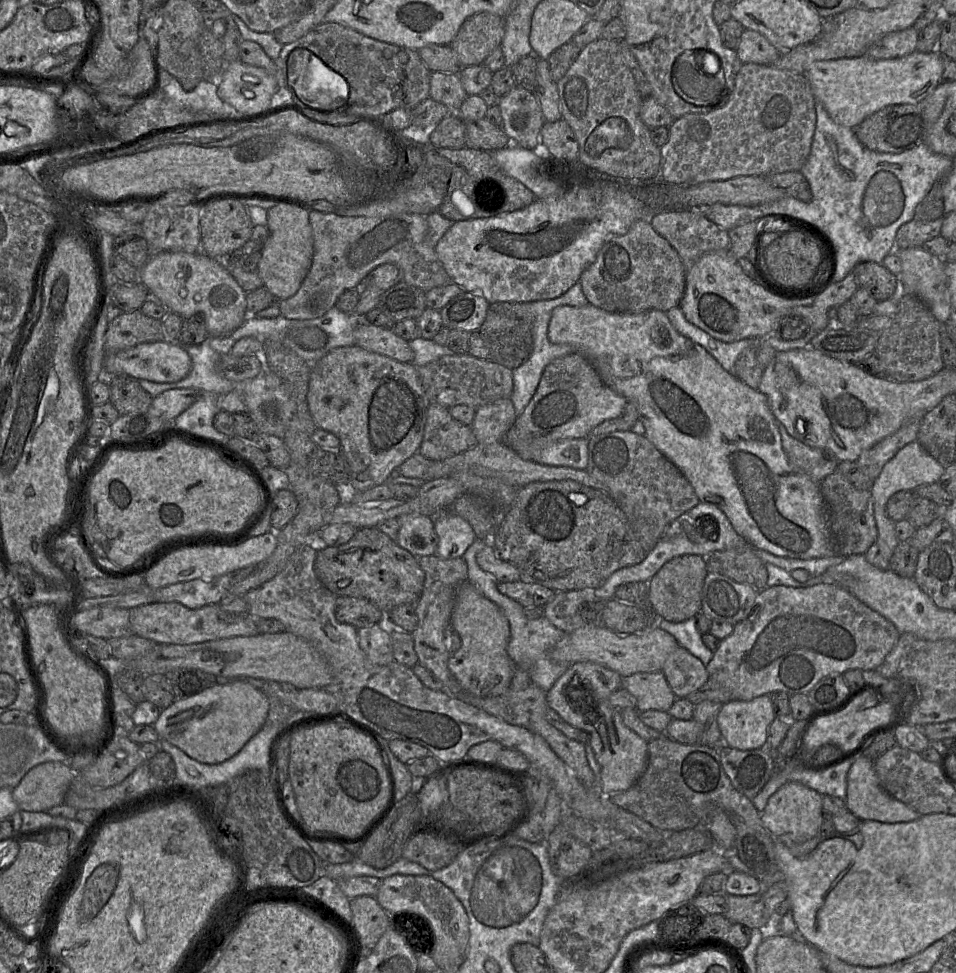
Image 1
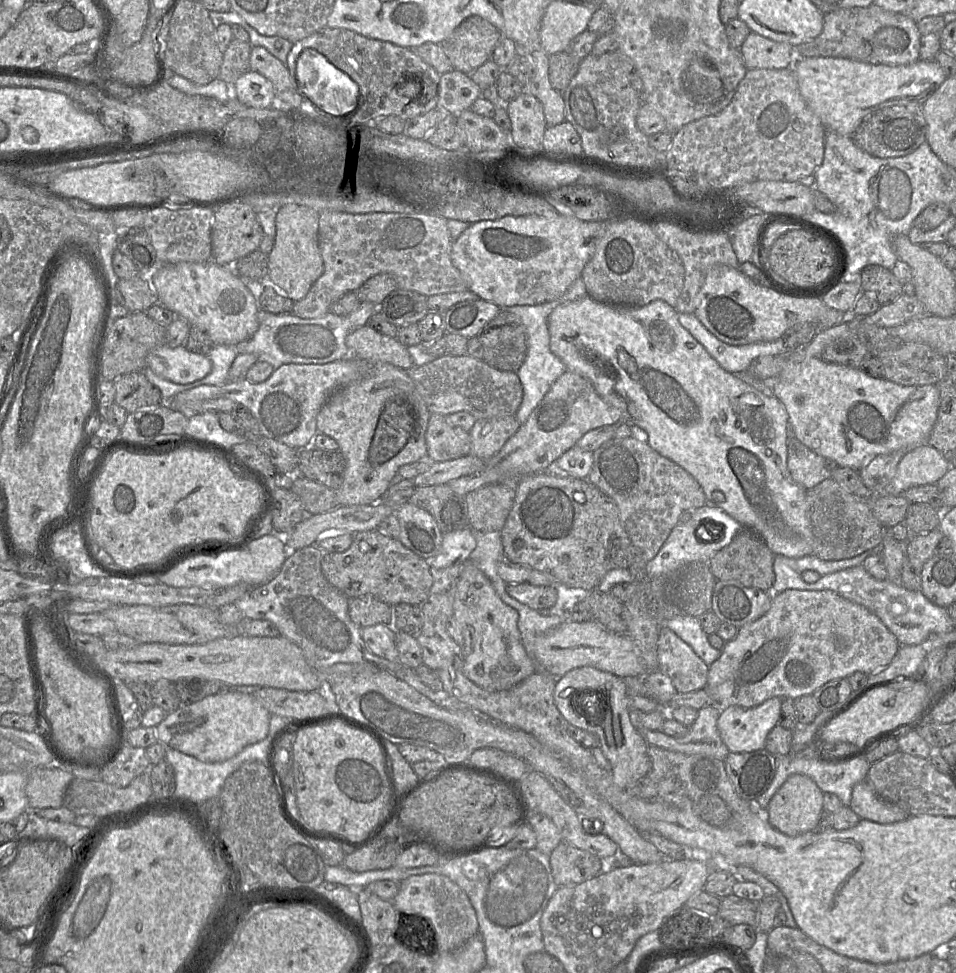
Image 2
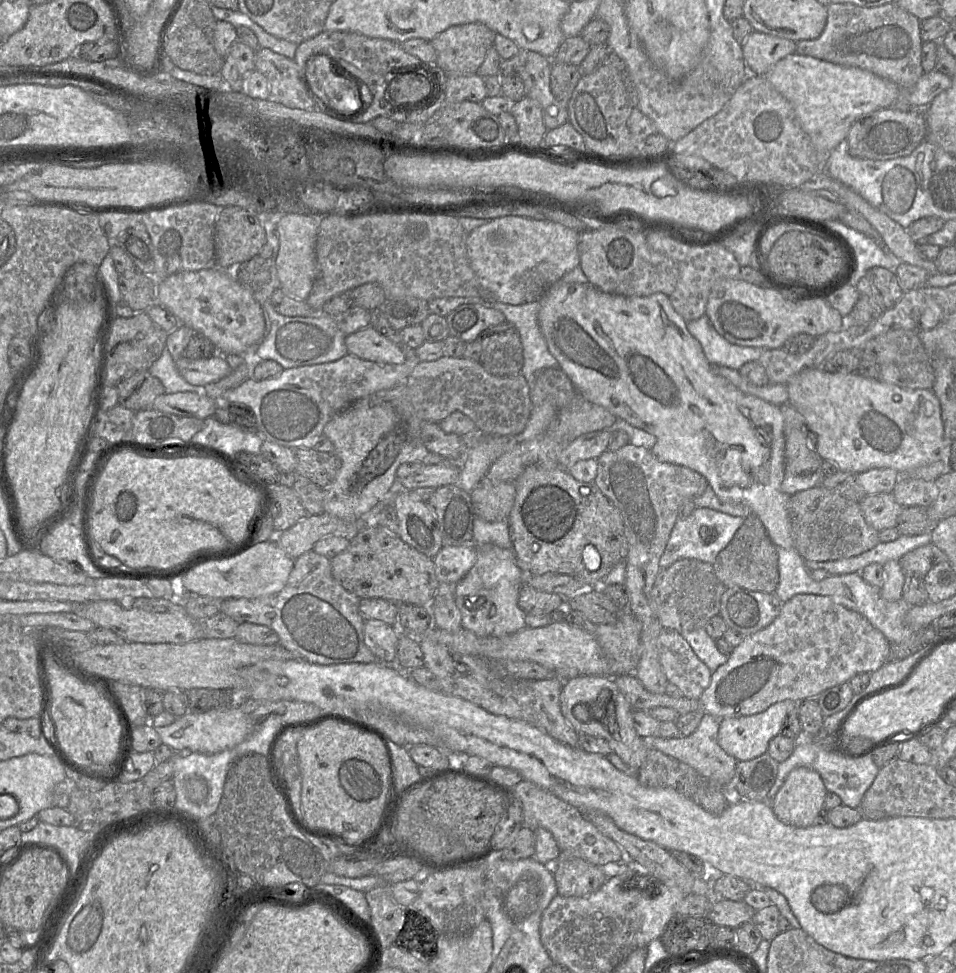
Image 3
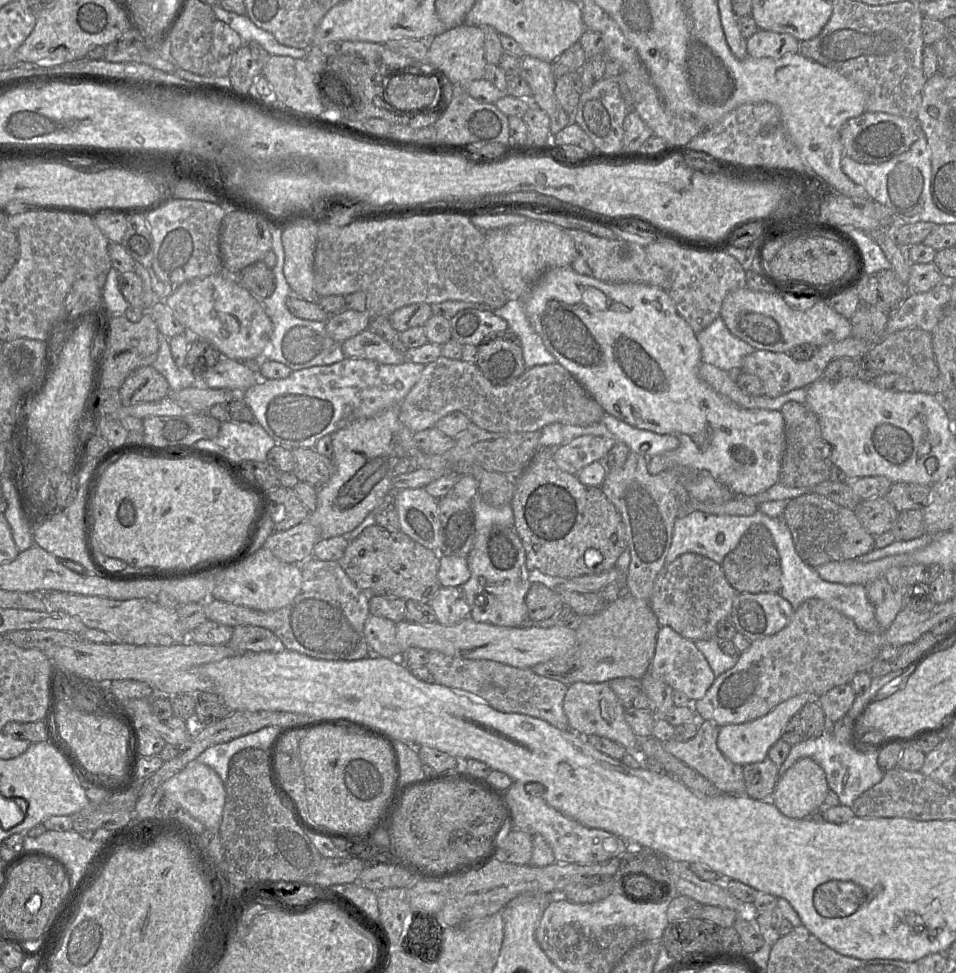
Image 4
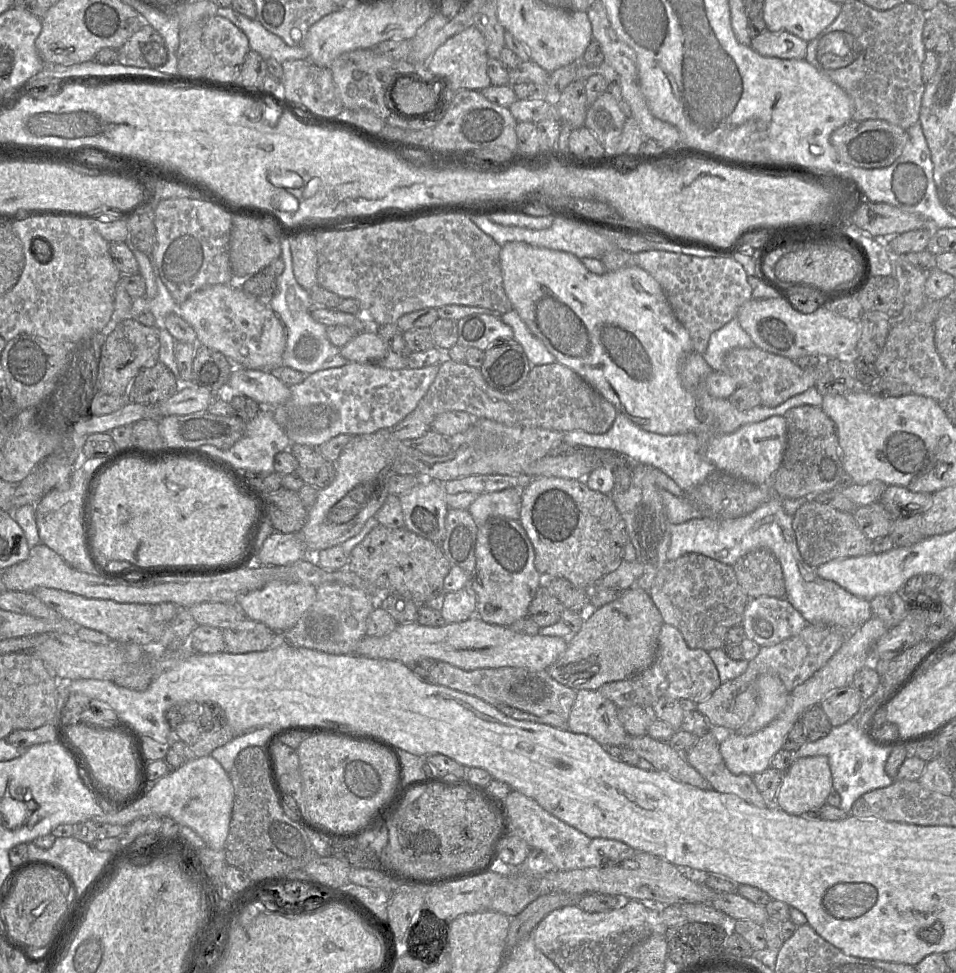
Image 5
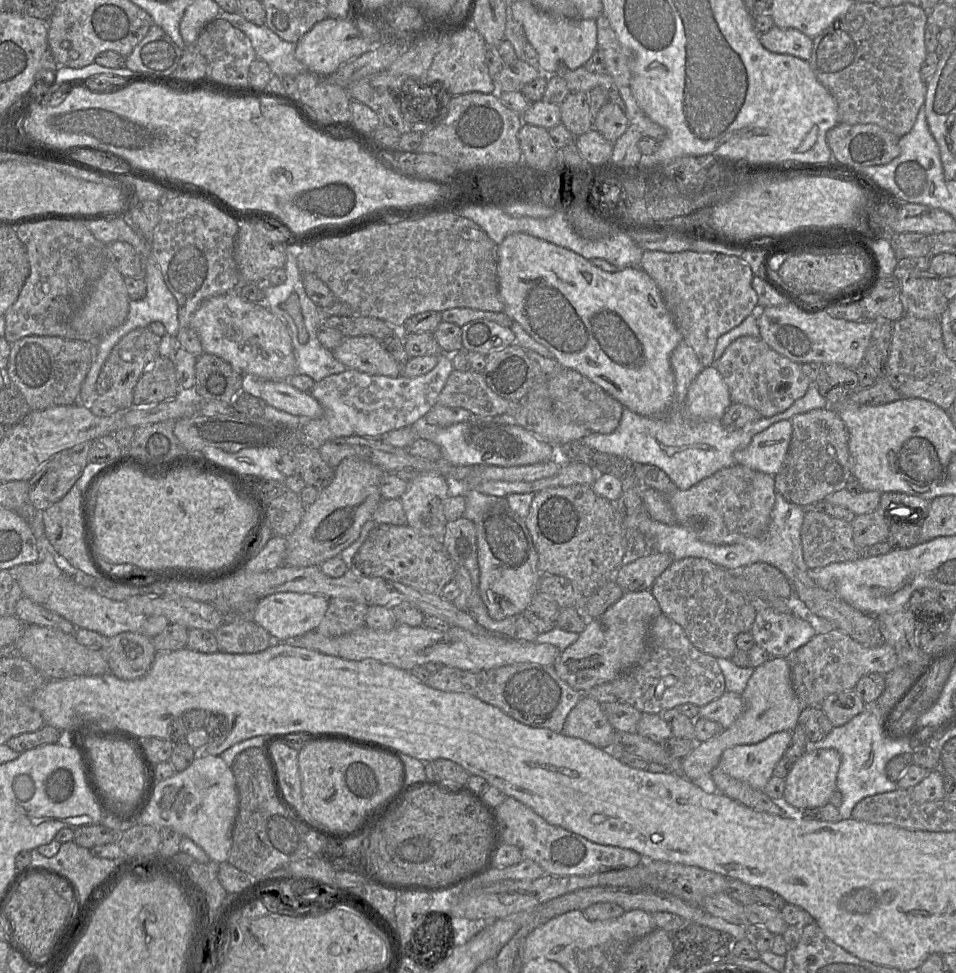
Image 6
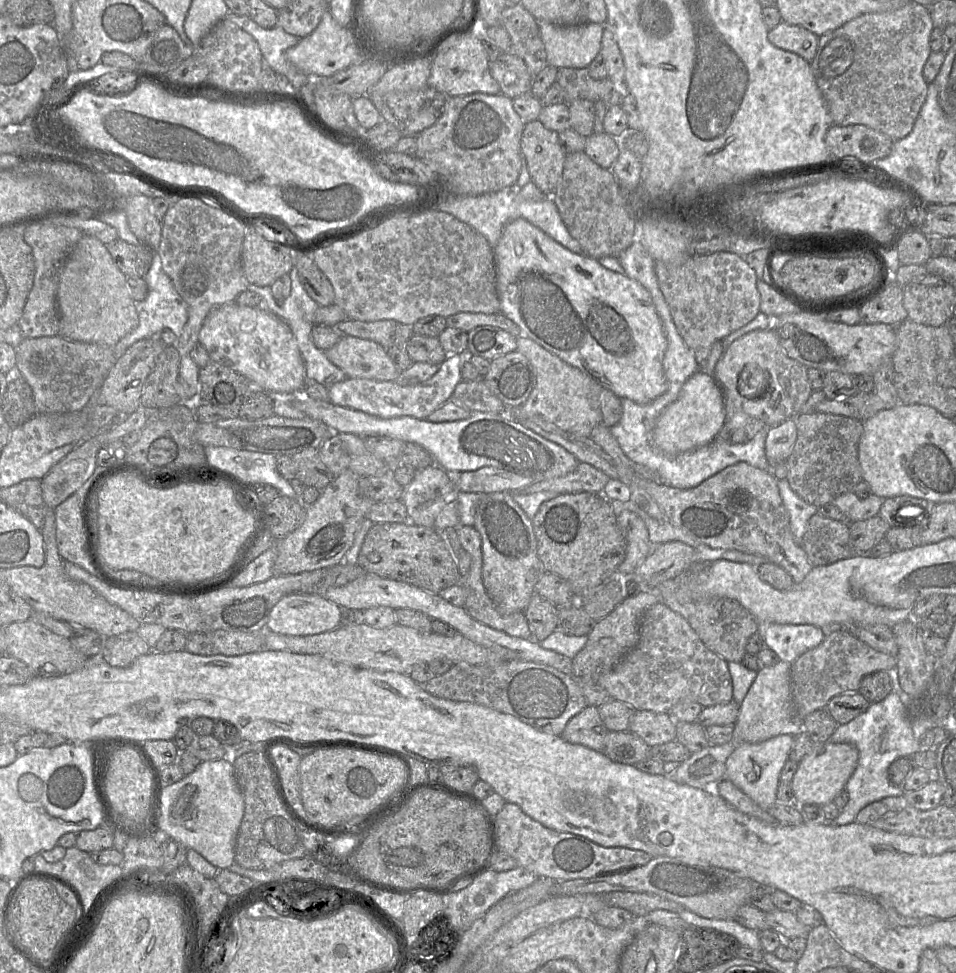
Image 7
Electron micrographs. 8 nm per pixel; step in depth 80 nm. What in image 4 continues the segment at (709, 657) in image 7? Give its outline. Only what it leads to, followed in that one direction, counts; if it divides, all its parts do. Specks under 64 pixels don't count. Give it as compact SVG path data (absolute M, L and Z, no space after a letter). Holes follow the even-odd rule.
M669 626L659 628L649 673L668 684L673 691L685 694L692 703L702 699L716 679L705 656L695 643L682 637Z

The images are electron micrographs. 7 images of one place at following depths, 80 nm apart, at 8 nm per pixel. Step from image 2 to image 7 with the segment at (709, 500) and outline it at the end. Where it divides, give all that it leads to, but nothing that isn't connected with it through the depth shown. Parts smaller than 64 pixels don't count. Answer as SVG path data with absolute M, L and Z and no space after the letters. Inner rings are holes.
M522 218L515 219L505 226L498 243L494 247L494 261L500 313L520 328L522 336L528 337L567 364L587 373L620 399L627 398L638 404L646 404L666 392L668 382L664 374L663 360L667 349L667 339L651 295L640 283L625 274L606 269L595 258L571 252L541 229ZM794 418L785 420L768 429L765 439L765 454L770 467L784 463L792 453L797 439Z

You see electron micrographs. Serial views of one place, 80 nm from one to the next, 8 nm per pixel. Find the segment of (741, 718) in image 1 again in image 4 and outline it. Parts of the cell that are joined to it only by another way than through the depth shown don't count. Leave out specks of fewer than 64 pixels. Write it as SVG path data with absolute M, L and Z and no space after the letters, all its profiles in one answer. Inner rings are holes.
M808 693L800 694L781 702L769 713L755 720L721 726L717 738L719 750L727 759L742 766L764 760L768 757L770 747L781 738L790 719L812 699L813 697Z

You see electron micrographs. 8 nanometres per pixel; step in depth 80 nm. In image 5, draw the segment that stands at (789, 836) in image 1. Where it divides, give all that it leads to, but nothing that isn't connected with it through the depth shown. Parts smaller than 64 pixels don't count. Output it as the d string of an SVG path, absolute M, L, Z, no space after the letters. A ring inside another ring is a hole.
M801 757L784 773L774 806L800 816L814 807L820 809L832 788L828 757Z

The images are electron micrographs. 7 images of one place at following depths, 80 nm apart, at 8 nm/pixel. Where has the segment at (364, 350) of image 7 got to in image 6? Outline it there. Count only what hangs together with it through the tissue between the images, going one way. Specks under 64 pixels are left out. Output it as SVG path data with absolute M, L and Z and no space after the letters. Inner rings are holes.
M373 336L345 337L332 353L348 369L367 374L396 377L402 371L382 341Z

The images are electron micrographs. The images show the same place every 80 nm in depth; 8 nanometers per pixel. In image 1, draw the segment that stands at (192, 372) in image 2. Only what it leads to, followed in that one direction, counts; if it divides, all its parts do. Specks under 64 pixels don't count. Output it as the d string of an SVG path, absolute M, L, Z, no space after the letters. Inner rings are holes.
M169 341L141 343L116 354L106 354L104 358L104 377L106 378L130 375L136 379L173 383L184 379L190 373L191 368L191 358L186 349L177 342Z

